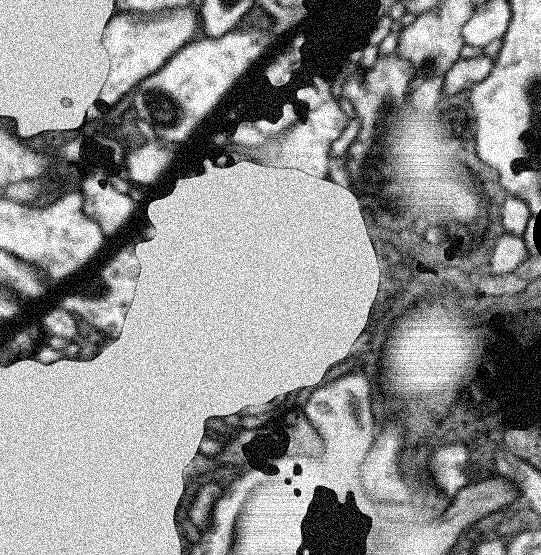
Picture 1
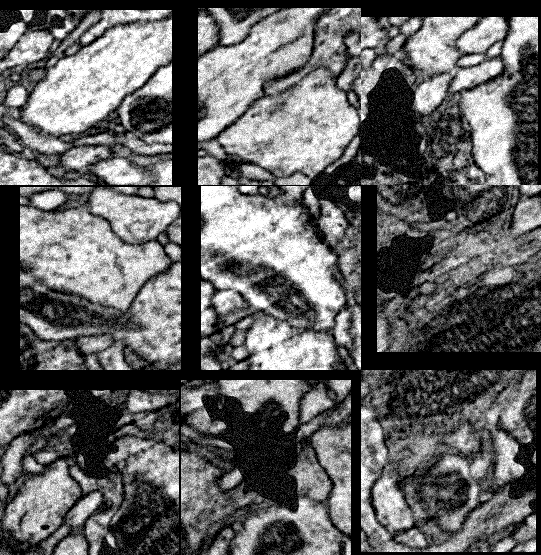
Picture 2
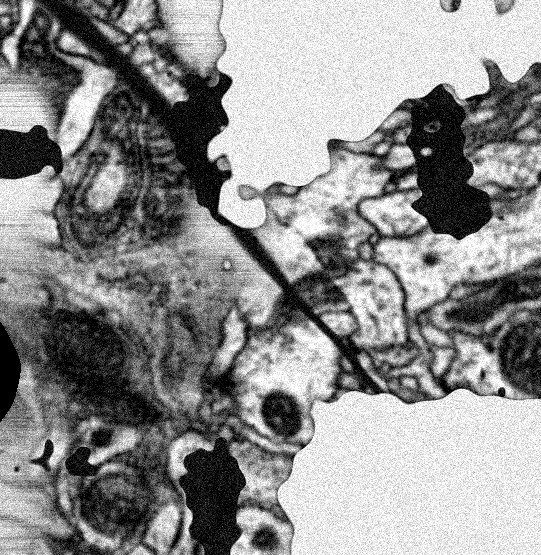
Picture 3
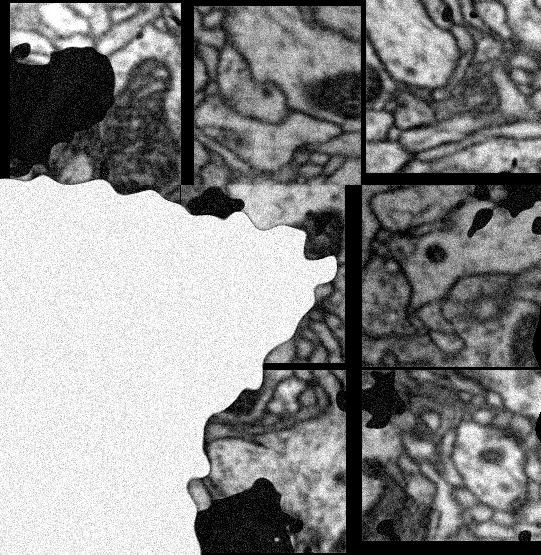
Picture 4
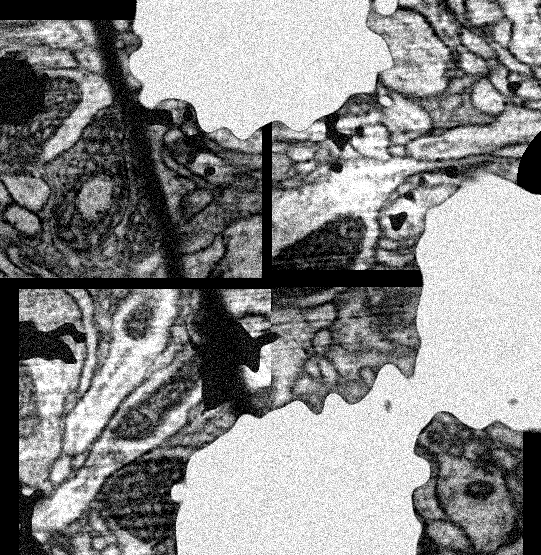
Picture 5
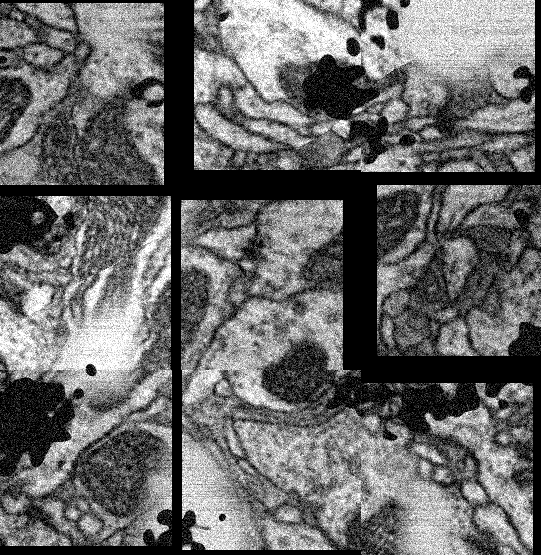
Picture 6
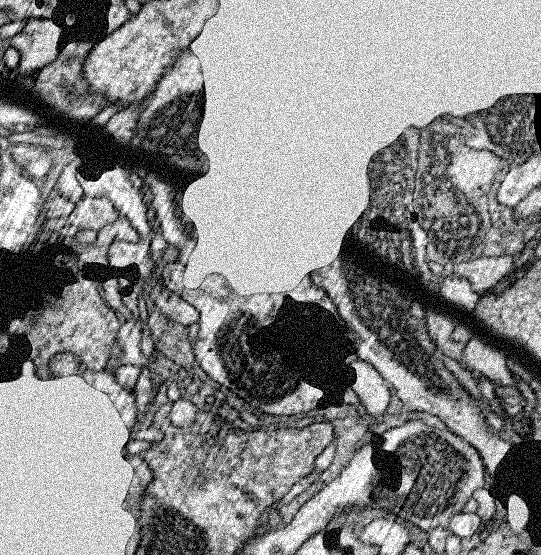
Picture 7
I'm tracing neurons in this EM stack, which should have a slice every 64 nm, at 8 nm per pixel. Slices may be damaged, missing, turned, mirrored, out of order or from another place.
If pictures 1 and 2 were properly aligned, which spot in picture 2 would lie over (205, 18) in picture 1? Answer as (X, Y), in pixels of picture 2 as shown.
(219, 30)

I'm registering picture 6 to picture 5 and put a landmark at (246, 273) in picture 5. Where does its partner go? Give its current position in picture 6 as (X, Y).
(278, 251)

